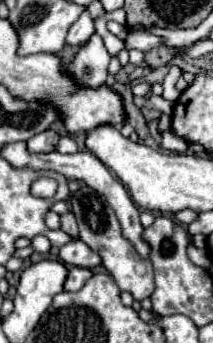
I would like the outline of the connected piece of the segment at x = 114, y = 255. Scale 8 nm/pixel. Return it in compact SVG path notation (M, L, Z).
M80 185L80 189L76 193L72 193L68 197L70 203L70 211L76 215L78 227L80 227L80 239L100 255L102 265L106 267L106 271L116 279L118 287L122 291L132 293L132 297L136 301L142 301L144 297L150 297L154 291L154 277L152 277L152 263L150 261L142 261L142 257L138 257L138 253L134 253L134 245L130 245L130 241L126 241L122 237L118 219L114 215L114 209L110 209L106 197L102 197L98 191L94 191L88 185Z

